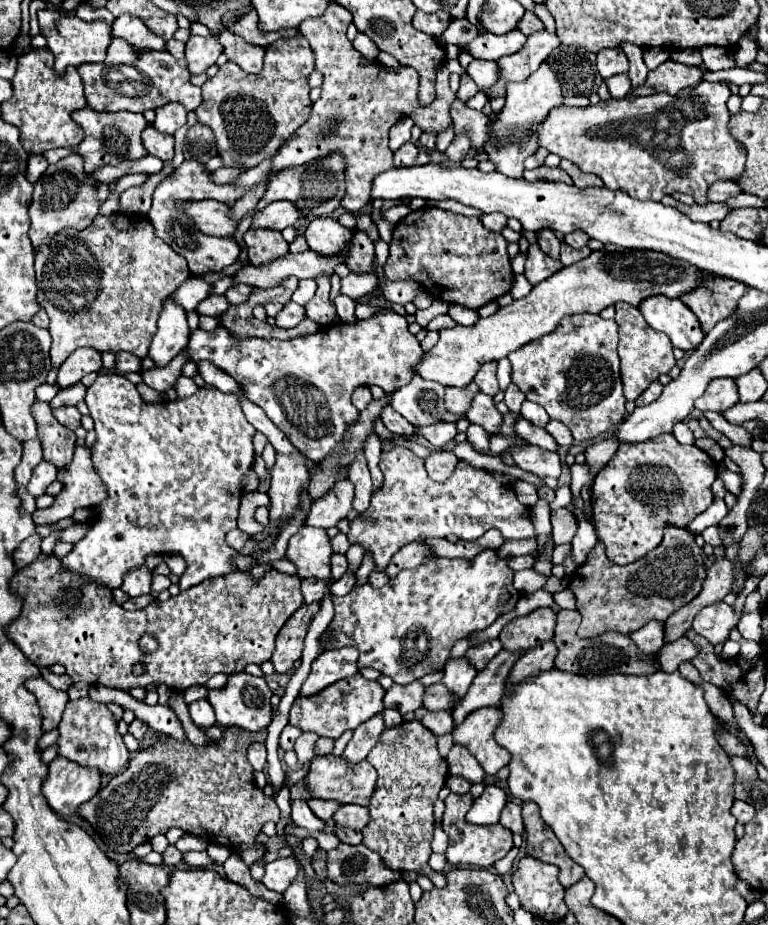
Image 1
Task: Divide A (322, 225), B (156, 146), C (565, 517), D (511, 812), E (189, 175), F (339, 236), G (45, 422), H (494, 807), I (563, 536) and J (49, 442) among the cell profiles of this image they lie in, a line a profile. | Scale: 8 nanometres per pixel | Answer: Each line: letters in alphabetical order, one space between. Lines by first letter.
A F
B
C I
D
E
G J
H

